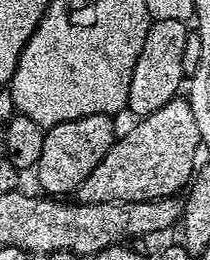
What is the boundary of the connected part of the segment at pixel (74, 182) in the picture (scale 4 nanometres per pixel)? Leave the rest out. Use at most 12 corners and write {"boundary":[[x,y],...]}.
{"boundary":[[93,114],[44,133],[36,167],[50,196],[70,196],[116,139]]}

